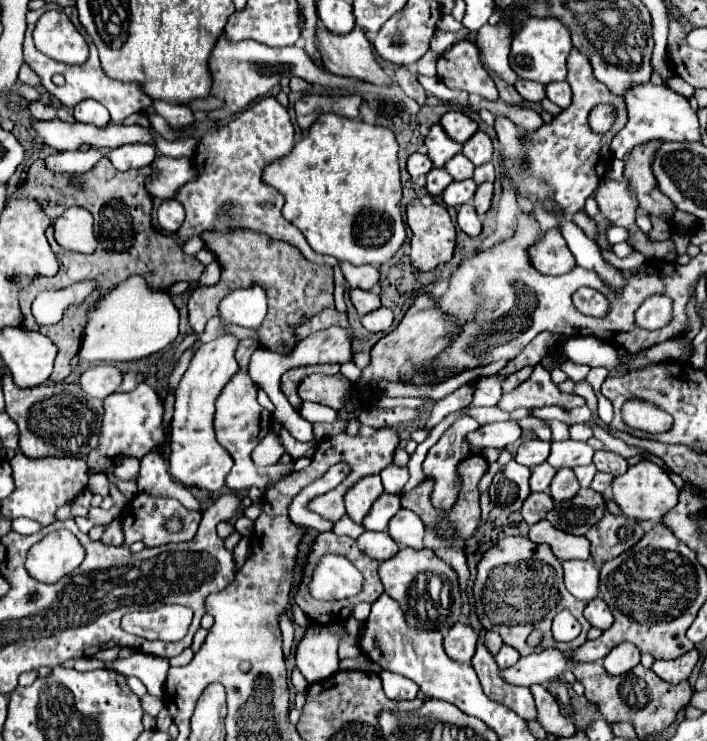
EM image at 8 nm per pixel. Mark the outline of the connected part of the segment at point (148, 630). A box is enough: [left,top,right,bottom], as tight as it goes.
[121,605,191,641]

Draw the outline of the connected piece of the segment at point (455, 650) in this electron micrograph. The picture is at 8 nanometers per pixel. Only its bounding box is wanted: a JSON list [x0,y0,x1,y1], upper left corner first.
[445,623,477,663]

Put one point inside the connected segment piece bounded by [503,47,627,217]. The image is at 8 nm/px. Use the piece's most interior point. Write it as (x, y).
(567, 161)

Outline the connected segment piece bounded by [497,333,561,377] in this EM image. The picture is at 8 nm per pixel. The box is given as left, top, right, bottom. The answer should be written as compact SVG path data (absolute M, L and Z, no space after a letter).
M539 333L513 361L509 361L497 375L499 377L507 377L515 371L519 371L525 365L537 365L543 357L549 355L549 345L551 345L551 353L555 353L555 347L559 349L559 333Z

